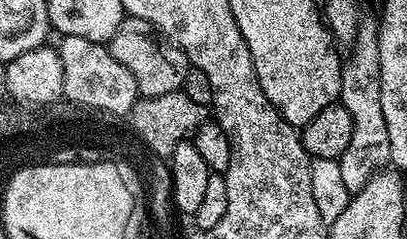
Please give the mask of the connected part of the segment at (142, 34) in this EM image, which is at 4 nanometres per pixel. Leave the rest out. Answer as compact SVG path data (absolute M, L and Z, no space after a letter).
M123 17L120 28L116 28L108 45L112 56L116 56L116 60L120 60L124 68L128 68L128 72L132 72L132 80L136 80L138 93L143 98L181 90L186 73L192 68L190 61L186 59L186 53L169 38L162 37L148 20Z

